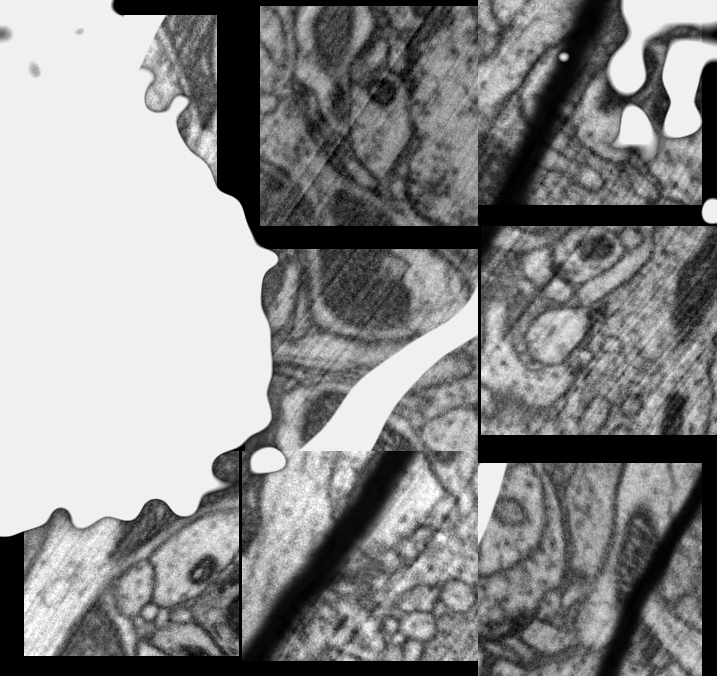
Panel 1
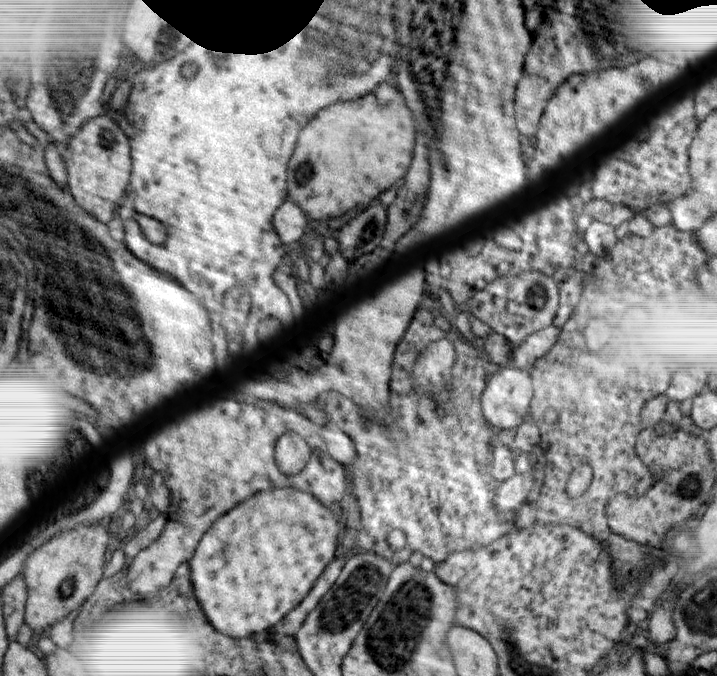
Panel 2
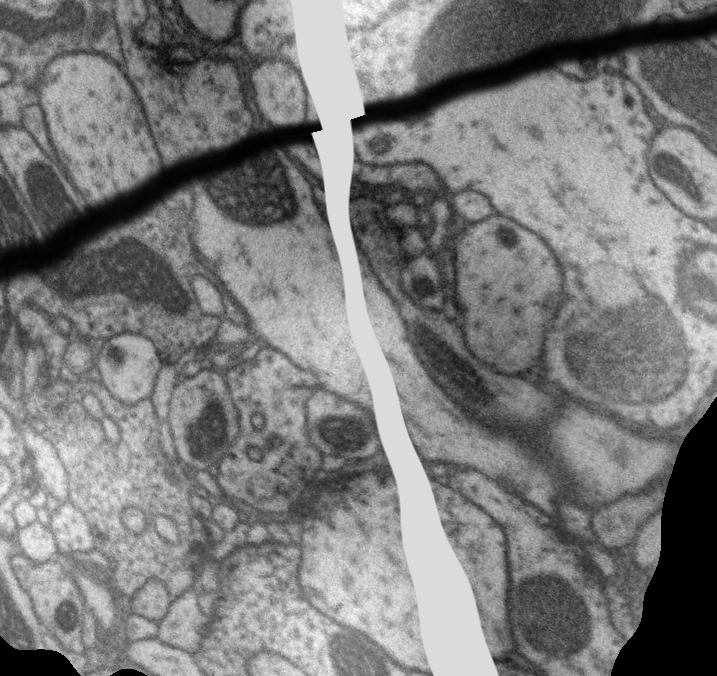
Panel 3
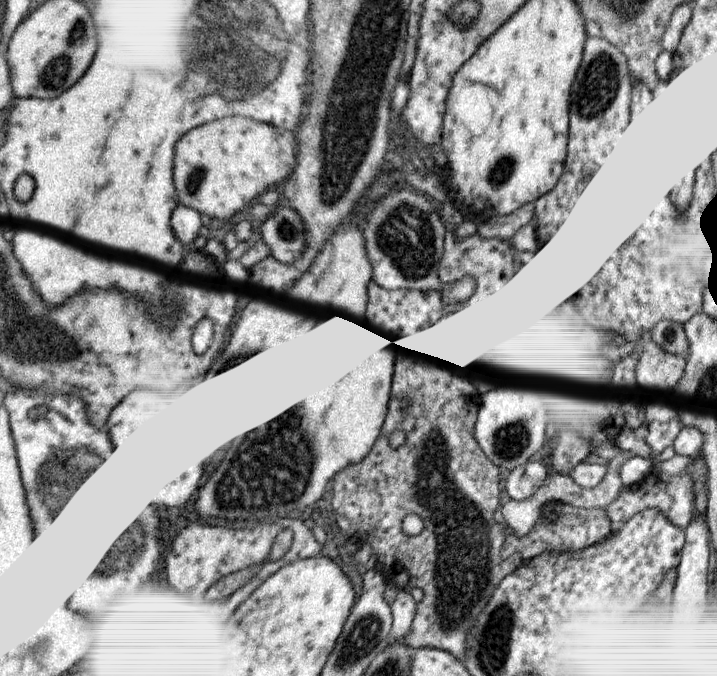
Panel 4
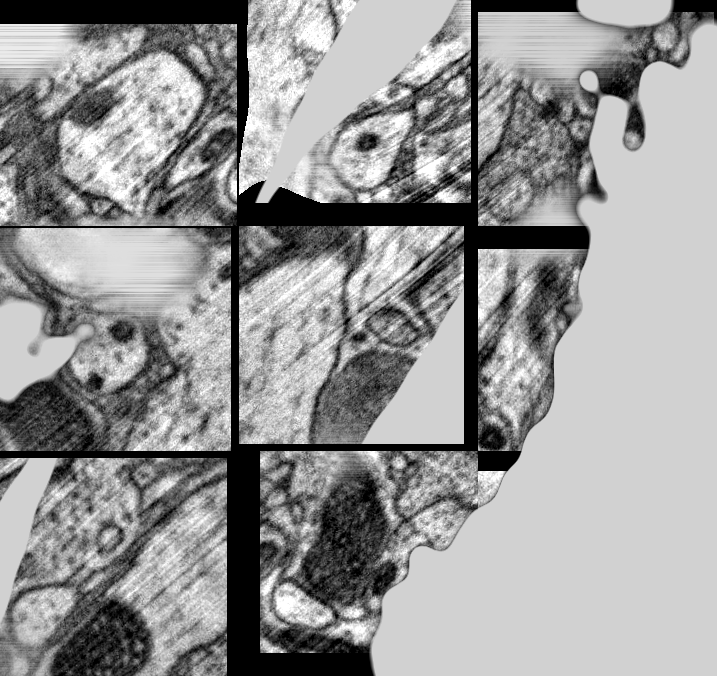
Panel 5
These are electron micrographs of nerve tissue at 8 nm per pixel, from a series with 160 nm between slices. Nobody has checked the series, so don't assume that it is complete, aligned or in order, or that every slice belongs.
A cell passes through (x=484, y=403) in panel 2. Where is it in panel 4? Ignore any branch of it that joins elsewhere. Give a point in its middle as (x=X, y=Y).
(x=509, y=425)

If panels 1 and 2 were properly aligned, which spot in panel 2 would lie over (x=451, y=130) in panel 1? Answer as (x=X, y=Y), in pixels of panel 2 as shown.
(x=176, y=182)

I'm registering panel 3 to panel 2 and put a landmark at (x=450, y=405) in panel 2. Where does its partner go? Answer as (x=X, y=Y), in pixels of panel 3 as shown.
(x=147, y=295)

